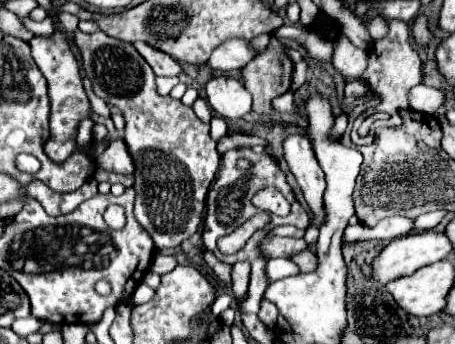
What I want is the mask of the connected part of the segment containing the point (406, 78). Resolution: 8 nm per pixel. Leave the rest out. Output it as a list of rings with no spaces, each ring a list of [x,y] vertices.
[[[388,20],[388,24],[390,24],[390,32],[382,40],[374,42],[374,48],[370,50],[370,66],[360,80],[368,84],[370,92],[376,92],[378,96],[382,96],[382,100],[386,100],[388,114],[394,116],[400,110],[410,108],[408,94],[414,86],[422,84],[422,72],[420,72],[420,56],[410,44],[408,24],[400,20]]]

